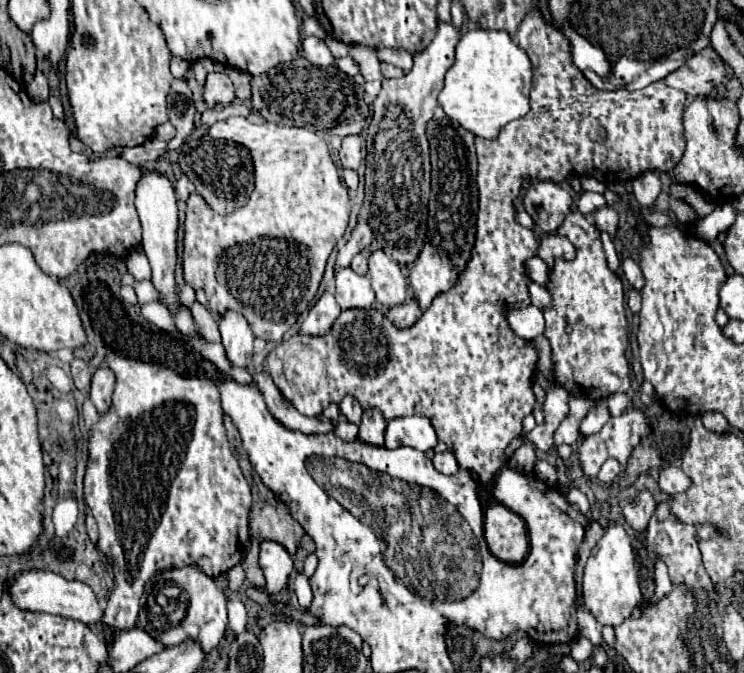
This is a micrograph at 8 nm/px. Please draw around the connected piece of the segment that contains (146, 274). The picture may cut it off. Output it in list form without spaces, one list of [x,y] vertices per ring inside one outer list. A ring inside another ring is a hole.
[[[132,252],[128,258],[126,258],[126,266],[128,266],[128,272],[138,280],[148,280],[150,278],[150,264],[148,264],[148,258],[142,254],[142,252]]]

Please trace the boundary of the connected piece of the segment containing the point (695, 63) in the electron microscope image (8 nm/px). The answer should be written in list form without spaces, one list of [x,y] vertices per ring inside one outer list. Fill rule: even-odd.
[[[708,46],[702,52],[690,56],[686,64],[670,72],[664,82],[670,88],[678,88],[690,96],[706,96],[726,78],[726,66],[718,52]]]

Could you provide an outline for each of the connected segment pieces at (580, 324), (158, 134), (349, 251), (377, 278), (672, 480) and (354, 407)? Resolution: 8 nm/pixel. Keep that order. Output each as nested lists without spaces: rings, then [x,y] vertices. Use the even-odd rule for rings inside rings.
[[[572,210],[556,232],[574,244],[576,258],[556,258],[550,266],[550,278],[546,284],[552,304],[542,308],[546,318],[544,336],[552,348],[554,378],[572,396],[592,400],[610,396],[614,392],[628,392],[630,368],[624,352],[629,337],[624,314],[624,290],[620,278],[614,276],[606,264],[600,232],[578,210]],[[568,324],[572,326],[570,334],[564,332]]]
[[[169,121],[161,124],[155,130],[155,137],[165,142],[170,141],[175,135],[176,130]]]
[[[360,220],[358,226],[352,230],[352,238],[346,242],[346,246],[342,246],[342,248],[338,250],[338,258],[336,258],[336,260],[344,260],[344,264],[334,264],[334,272],[340,272],[340,268],[348,268],[348,266],[350,266],[348,262],[352,262],[352,258],[354,258],[358,252],[370,248],[372,238],[374,238],[374,234],[372,234],[370,226]]]
[[[374,250],[370,254],[368,264],[378,304],[382,304],[384,308],[404,304],[408,300],[408,280],[400,266],[394,260],[390,260],[382,250]]]
[[[668,466],[660,472],[658,486],[660,486],[660,492],[664,492],[668,496],[674,496],[674,494],[680,494],[680,492],[686,492],[688,486],[690,486],[690,480],[680,468]]]
[[[344,396],[344,400],[340,402],[340,410],[342,414],[348,418],[348,422],[354,422],[354,424],[360,424],[360,418],[362,418],[362,406],[360,402],[354,398],[354,396]]]

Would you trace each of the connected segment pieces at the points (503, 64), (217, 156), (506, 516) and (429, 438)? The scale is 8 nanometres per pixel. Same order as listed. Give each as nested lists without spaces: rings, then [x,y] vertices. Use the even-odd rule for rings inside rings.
[[[474,28],[464,32],[460,42],[456,44],[456,62],[446,72],[446,82],[438,96],[438,104],[444,108],[446,116],[450,116],[452,120],[458,120],[474,136],[492,140],[510,120],[516,120],[528,114],[530,88],[532,88],[532,64],[528,60],[528,54],[510,38],[510,34],[504,30]]]
[[[196,128],[194,134],[186,138],[186,144],[178,154],[178,164],[190,180],[194,178],[196,192],[218,214],[228,214],[244,206],[254,188],[254,164],[250,150],[232,140],[214,140],[210,136],[204,136],[202,128]]]
[[[488,502],[484,514],[484,536],[490,552],[508,564],[520,564],[528,554],[528,530],[524,520],[504,508]]]
[[[402,416],[390,420],[386,426],[386,448],[410,446],[424,452],[428,448],[434,448],[436,442],[436,430],[426,416]]]

